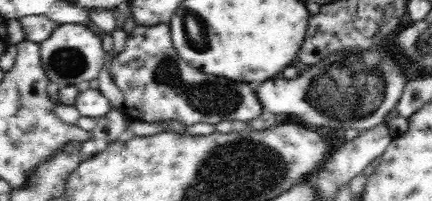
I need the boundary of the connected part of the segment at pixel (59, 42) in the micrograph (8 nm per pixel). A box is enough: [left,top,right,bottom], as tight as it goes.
[40,24,106,87]

